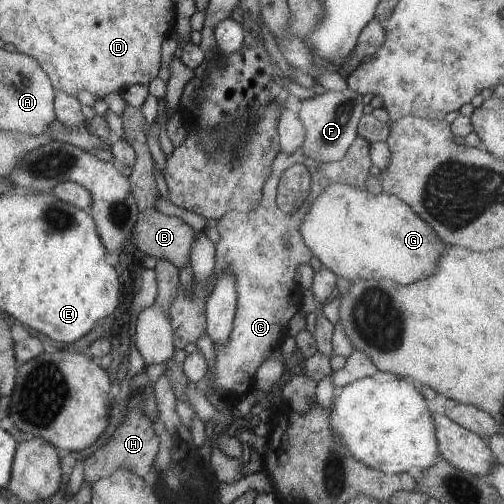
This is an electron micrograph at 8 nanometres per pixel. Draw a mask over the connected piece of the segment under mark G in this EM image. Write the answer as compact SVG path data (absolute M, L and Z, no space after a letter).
M333 182L329 186L325 186L325 190L321 190L321 194L315 194L314 197L310 195L307 198L307 212L303 214L301 222L298 225L299 232L301 233L303 242L305 246L309 248L313 256L316 256L320 260L320 264L325 268L328 268L337 277L345 278L347 280L354 281L355 279L389 279L393 282L399 283L400 285L406 285L419 279L424 279L429 277L436 270L436 264L438 263L438 258L440 254L444 251L445 246L443 242L439 239L437 233L424 221L421 220L411 210L410 206L407 206L405 202L399 200L397 196L393 194L385 194L385 192L379 192L379 194L371 194L367 190L361 190L361 188L356 188L355 185L341 184L341 182Z

